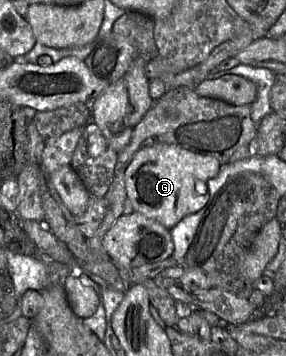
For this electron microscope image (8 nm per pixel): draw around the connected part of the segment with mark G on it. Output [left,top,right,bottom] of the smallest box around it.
[125,143,221,230]

